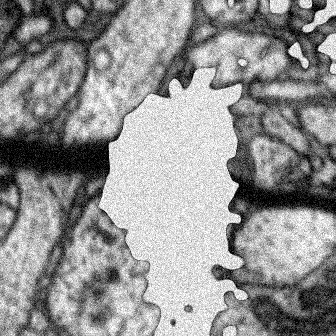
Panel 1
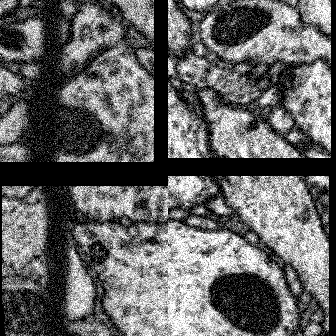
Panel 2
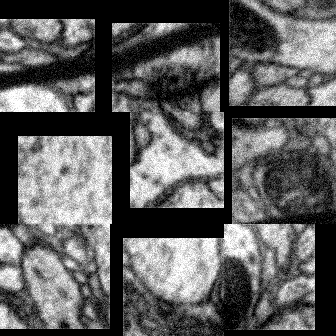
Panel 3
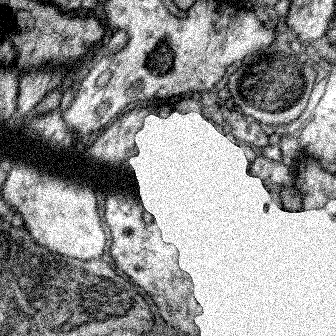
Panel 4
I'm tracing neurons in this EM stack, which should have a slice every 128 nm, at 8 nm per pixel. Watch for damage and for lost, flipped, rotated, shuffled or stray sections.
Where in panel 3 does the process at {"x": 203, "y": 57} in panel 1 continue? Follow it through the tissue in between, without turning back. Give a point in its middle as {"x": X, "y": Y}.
{"x": 326, "y": 47}

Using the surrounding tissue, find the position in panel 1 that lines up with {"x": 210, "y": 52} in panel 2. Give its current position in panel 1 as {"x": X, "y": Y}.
{"x": 71, "y": 105}

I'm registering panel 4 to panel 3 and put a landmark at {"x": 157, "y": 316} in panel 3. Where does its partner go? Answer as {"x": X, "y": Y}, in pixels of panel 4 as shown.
{"x": 45, "y": 268}

